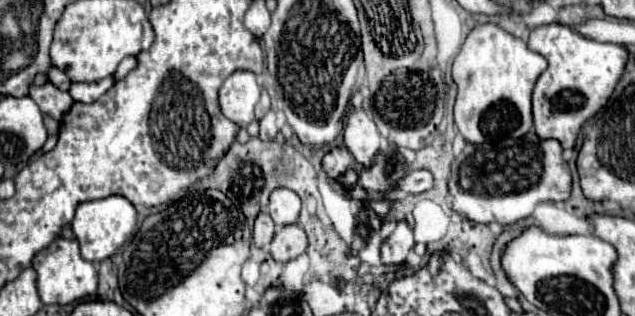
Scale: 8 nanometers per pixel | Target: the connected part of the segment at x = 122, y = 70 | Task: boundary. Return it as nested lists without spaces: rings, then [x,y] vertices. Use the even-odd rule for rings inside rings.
[[[127,57],[127,59],[123,59],[121,63],[119,63],[119,67],[117,67],[117,71],[115,71],[115,81],[119,81],[119,79],[123,79],[133,67],[137,65],[137,59],[135,57]]]

